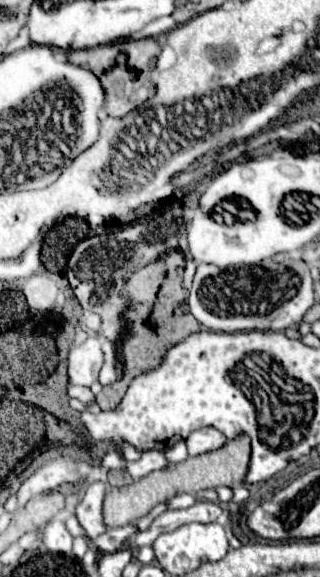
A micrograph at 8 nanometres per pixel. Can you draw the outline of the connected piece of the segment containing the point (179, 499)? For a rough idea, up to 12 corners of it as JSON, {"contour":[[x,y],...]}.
{"contour":[[191,494],[173,496],[167,510],[183,510],[195,504]]}

